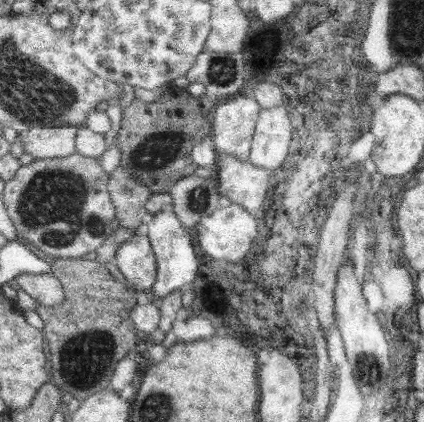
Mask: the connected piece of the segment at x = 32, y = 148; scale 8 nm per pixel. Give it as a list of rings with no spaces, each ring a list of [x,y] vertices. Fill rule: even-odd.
[[[79,126],[38,127],[18,132],[24,153],[34,159],[67,157],[76,152],[76,135]]]

